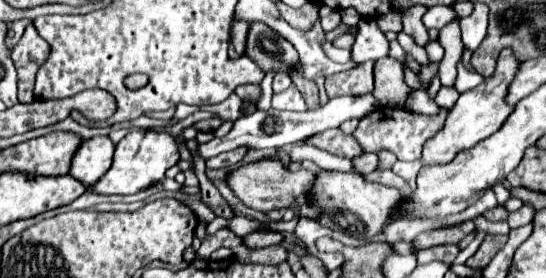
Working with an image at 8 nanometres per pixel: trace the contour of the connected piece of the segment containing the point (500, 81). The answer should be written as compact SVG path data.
M502 49L494 73L490 77L486 77L484 83L480 83L478 87L464 91L458 97L456 105L448 111L448 117L446 117L442 131L438 131L436 137L428 139L428 143L424 145L424 151L422 151L422 163L424 165L444 165L444 163L452 161L452 157L458 151L462 151L466 147L474 147L478 141L486 139L488 135L496 133L496 129L502 127L502 123L514 111L514 105L506 103L506 95L508 95L510 83L514 81L516 73L518 73L520 63L522 61L514 55L512 49Z

